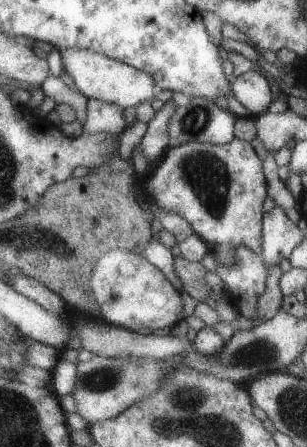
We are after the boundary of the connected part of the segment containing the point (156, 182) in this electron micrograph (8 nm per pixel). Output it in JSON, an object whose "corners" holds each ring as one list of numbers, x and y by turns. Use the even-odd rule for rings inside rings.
{"corners":[[235,138,221,145,192,142,169,148,154,167,153,174,150,173,139,182,147,200,153,200,158,205,157,209,180,214,191,225,193,233,201,237,211,250,217,246,232,245,238,248,238,245,246,245,254,253,262,253,262,207,268,197,268,183,263,171,263,161,251,143]]}

